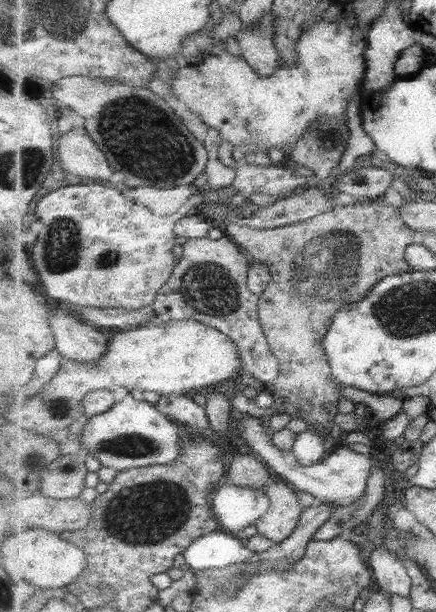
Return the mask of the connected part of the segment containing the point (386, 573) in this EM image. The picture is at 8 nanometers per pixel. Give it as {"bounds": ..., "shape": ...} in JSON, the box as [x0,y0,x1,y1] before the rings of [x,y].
{"bounds":[370,548,412,596],"shape":[[[376,548],[370,555],[371,569],[381,589],[399,596],[410,595],[412,579],[403,561],[394,554],[393,548]]]}

